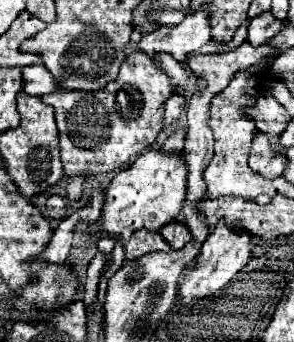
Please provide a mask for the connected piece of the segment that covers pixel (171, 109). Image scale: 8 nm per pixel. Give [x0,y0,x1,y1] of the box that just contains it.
[165,94,187,126]

